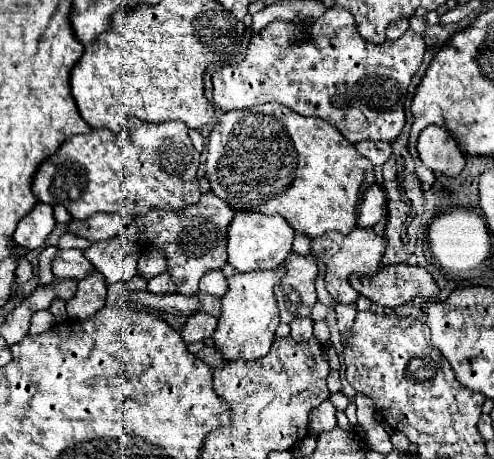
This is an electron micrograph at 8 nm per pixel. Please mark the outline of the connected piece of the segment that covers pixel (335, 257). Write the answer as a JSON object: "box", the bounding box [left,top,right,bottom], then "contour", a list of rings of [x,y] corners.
{"box":[312,227,384,305],"contour":[[[356,227],[352,233],[348,235],[340,235],[340,233],[326,233],[322,237],[316,237],[312,241],[312,249],[314,253],[322,259],[322,263],[326,265],[326,289],[328,293],[340,303],[340,305],[354,305],[360,297],[358,291],[352,289],[352,285],[348,283],[350,273],[358,273],[359,275],[374,275],[383,266],[381,259],[384,253],[384,237],[378,237],[378,233],[374,233],[372,229],[360,229]]]}

